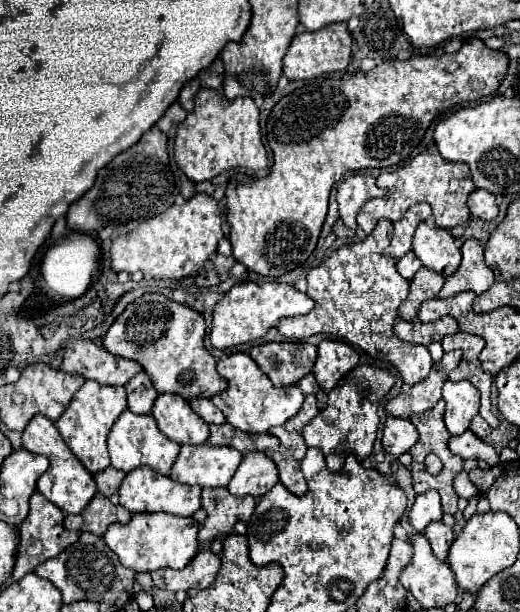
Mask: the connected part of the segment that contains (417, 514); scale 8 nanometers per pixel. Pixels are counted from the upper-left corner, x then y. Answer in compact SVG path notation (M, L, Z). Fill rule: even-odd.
M428 489L422 495L416 495L416 501L410 509L408 515L408 523L416 529L416 531L424 531L424 527L432 521L440 521L442 519L442 509L440 509L440 497L438 491Z

